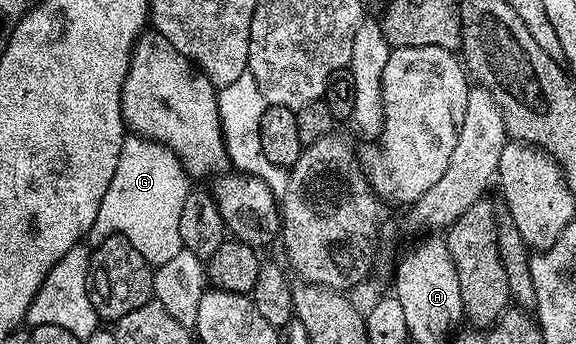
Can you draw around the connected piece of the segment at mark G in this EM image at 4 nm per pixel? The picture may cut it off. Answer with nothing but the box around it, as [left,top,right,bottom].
[88,134,192,265]

